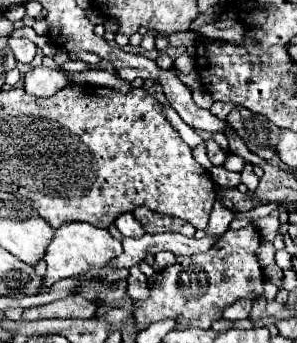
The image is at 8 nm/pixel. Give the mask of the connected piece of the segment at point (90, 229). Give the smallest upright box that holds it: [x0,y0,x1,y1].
[43,223,129,287]

